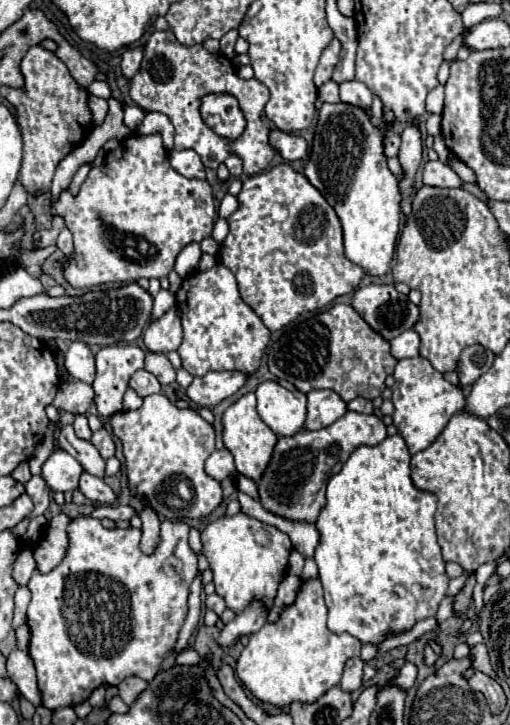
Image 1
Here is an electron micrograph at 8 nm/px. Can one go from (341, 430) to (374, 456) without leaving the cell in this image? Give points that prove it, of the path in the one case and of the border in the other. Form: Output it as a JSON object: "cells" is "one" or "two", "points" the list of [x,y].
{"cells":"two","points":[[327,489],[331,476],[337,475],[342,470],[348,457],[358,447],[375,447],[382,443],[387,436]]}

